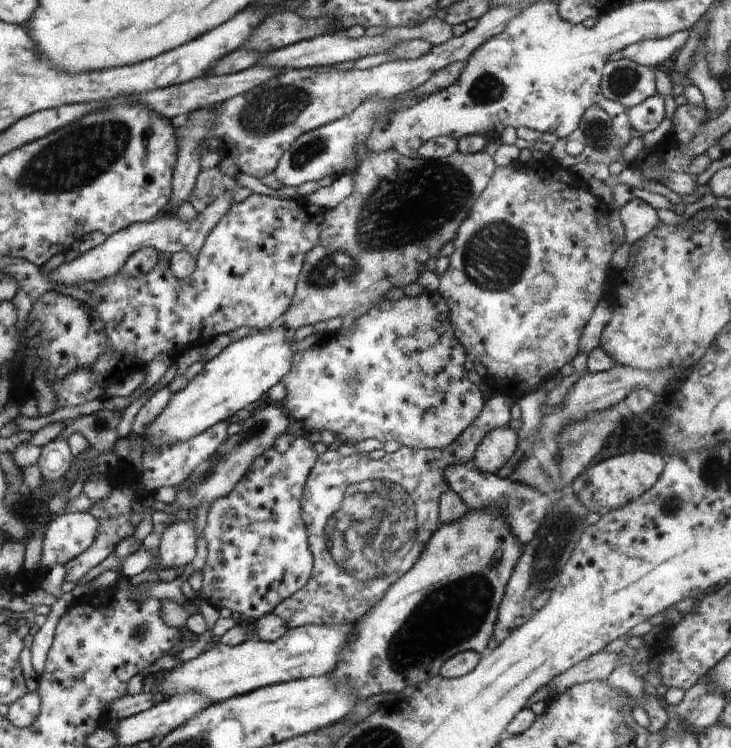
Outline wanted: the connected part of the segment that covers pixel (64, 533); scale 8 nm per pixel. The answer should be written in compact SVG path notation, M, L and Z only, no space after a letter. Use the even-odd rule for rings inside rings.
M62 511L60 514L57 514L54 520L46 525L48 528L46 528L46 533L43 535L42 560L40 560L39 570L36 573L30 574L24 572L22 569L19 575L19 579L30 586L37 585L43 573L45 573L46 570L50 570L52 566L56 566L56 564L62 564L62 566L64 566L64 564L68 564L70 560L76 559L78 555L88 550L88 548L96 542L99 529L101 528L101 524L97 518L86 511L82 513Z

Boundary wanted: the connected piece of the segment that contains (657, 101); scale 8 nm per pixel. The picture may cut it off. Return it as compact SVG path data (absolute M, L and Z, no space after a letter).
M655 93L644 102L626 110L631 128L645 134L660 126L660 122L665 118L664 112L666 110L664 109L663 96L658 95L658 93Z

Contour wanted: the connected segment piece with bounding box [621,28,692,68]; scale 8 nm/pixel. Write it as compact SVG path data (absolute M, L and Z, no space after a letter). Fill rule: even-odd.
M680 30L668 38L656 38L656 40L640 40L638 44L632 43L621 50L623 59L636 62L640 66L657 68L662 62L666 62L676 50L688 40L690 30Z

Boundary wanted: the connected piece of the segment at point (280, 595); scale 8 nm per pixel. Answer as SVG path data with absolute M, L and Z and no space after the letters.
M306 437L293 438L290 448L284 453L278 452L276 447L268 448L264 454L258 456L250 464L250 468L246 469L244 476L227 497L214 500L210 504L206 527L202 532L203 539L208 543L208 556L202 569L202 590L199 594L196 592L193 600L185 601L184 606L168 599L162 598L161 600L162 620L182 632L182 641L178 646L180 649L192 647L195 644L194 634L186 628L186 620L194 613L198 613L199 606L204 602L219 610L228 608L230 612L238 612L238 614L244 614L256 620L256 618L272 614L277 604L306 586L310 580L313 560L312 553L308 550L308 542L306 542L306 528L300 516L301 498L309 471L318 460L318 455L313 444L306 440Z

